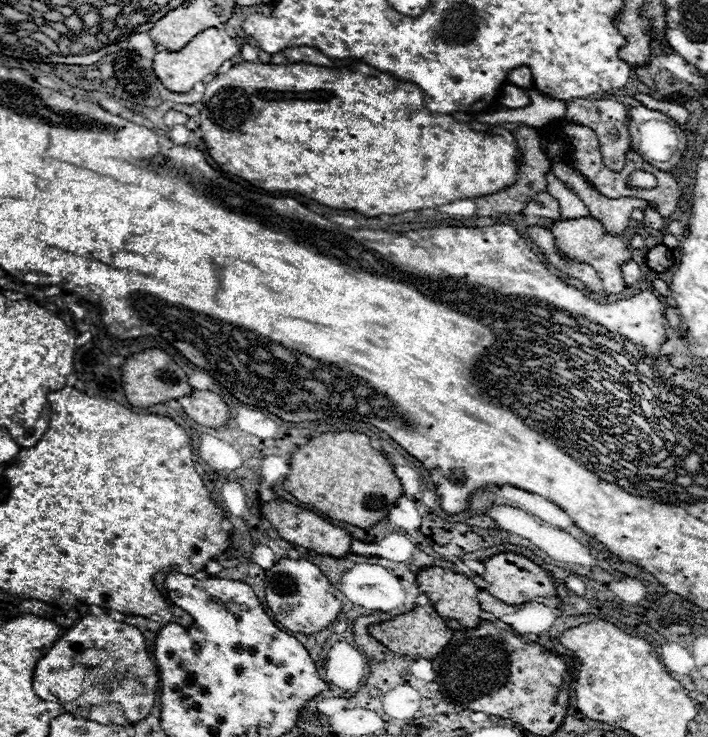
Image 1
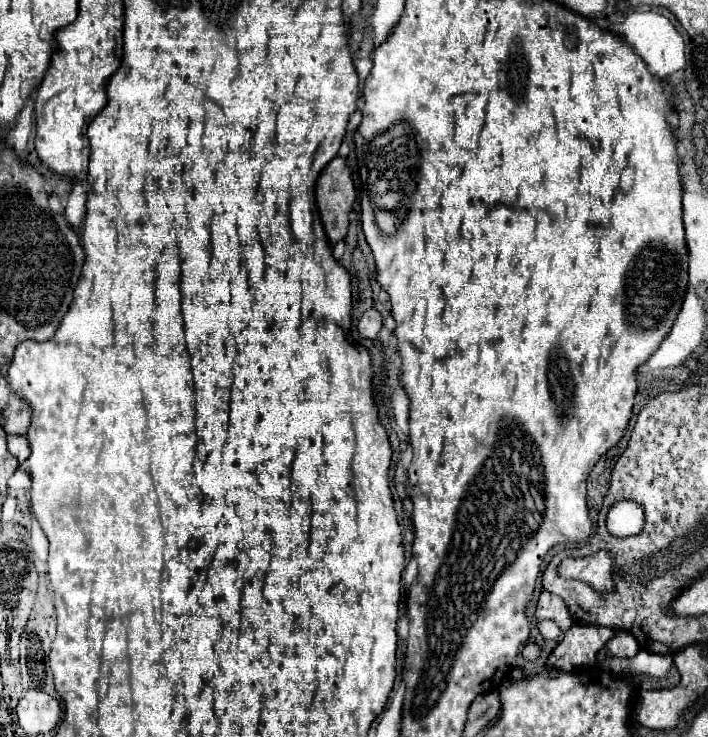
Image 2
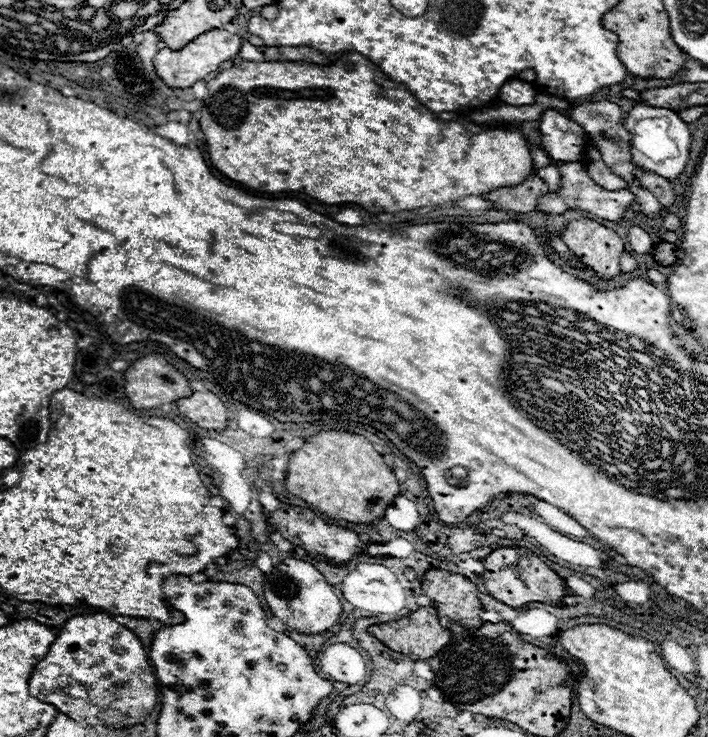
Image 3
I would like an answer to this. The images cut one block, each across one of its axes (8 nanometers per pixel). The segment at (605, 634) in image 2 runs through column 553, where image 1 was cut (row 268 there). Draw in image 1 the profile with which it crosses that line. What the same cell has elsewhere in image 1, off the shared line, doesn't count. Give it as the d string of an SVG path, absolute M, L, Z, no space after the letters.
M658 244L658 246L650 248L648 254L646 254L646 264L648 264L654 272L664 272L664 270L668 270L668 268L674 264L672 254L670 254L670 248L666 248L664 244Z

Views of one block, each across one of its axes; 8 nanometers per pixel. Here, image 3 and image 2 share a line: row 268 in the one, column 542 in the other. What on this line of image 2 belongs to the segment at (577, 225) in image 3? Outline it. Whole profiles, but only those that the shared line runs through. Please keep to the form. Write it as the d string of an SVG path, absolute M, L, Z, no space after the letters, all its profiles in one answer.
M546 590L540 594L536 618L538 620L554 620L562 628L562 632L566 632L572 626L572 616L570 616L564 600Z

